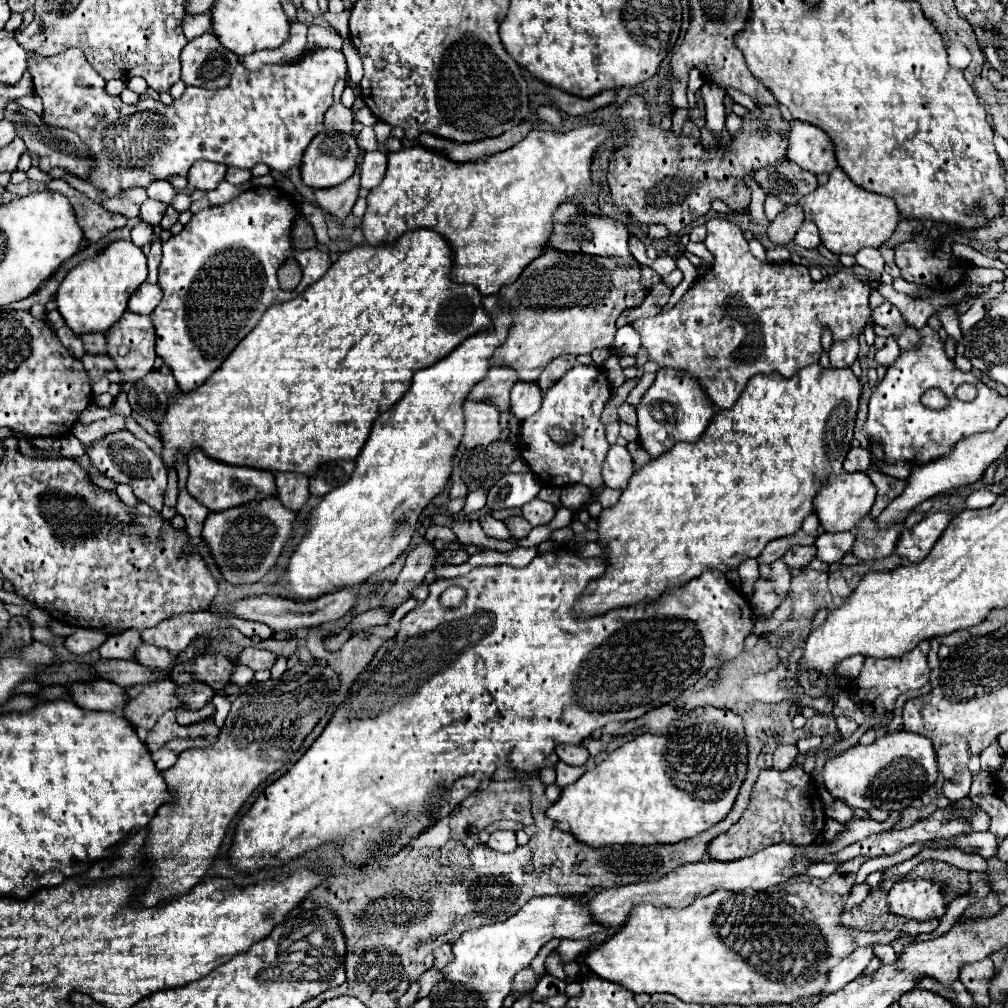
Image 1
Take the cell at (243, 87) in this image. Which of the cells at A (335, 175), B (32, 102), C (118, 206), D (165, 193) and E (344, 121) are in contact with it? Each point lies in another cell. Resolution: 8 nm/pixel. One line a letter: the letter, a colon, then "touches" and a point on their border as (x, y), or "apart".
A: touches (306, 147)
B: touches (40, 99)
C: touches (123, 190)
D: touches (157, 179)
E: touches (324, 115)

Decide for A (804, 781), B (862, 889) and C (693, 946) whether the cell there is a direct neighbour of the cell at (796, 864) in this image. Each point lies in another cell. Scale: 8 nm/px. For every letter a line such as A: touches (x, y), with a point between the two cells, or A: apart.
A: touches (759, 851)
B: apart
C: touches (679, 907)

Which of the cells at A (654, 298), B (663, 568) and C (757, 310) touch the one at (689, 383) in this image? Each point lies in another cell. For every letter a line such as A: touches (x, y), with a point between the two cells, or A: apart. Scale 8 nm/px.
A: apart
B: touches (686, 441)
C: touches (697, 380)

